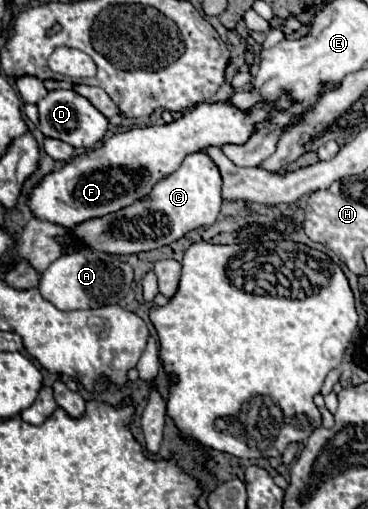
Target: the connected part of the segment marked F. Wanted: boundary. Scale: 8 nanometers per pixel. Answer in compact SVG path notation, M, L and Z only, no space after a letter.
M201 103L193 111L185 111L181 119L161 125L161 127L135 127L123 133L115 133L111 139L103 141L101 147L91 149L83 155L73 157L63 163L61 169L45 175L27 197L27 205L33 215L41 221L57 223L61 227L75 227L91 217L101 217L129 203L143 199L149 195L153 183L171 175L185 155L201 151L211 145L225 143L245 143L253 133L253 123L259 123L267 117L269 107L259 103L245 115L245 111L237 111L229 107L229 103Z

